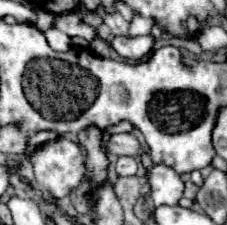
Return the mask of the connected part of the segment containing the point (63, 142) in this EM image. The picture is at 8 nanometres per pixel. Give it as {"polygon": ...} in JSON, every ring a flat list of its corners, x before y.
{"polygon":[[66,137,42,145,30,157,36,181,52,197,66,197,84,177,84,153,80,145]]}

